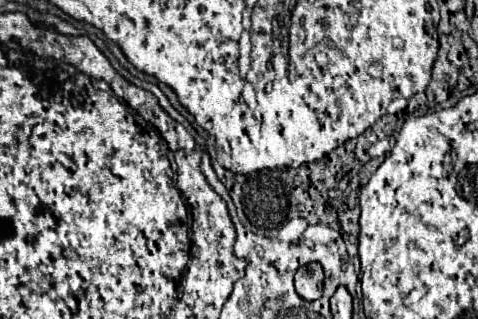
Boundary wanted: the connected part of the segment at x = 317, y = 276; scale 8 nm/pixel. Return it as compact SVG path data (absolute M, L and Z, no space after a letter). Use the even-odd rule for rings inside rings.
M305 264L295 274L297 294L305 300L317 300L323 292L323 268L321 264Z

